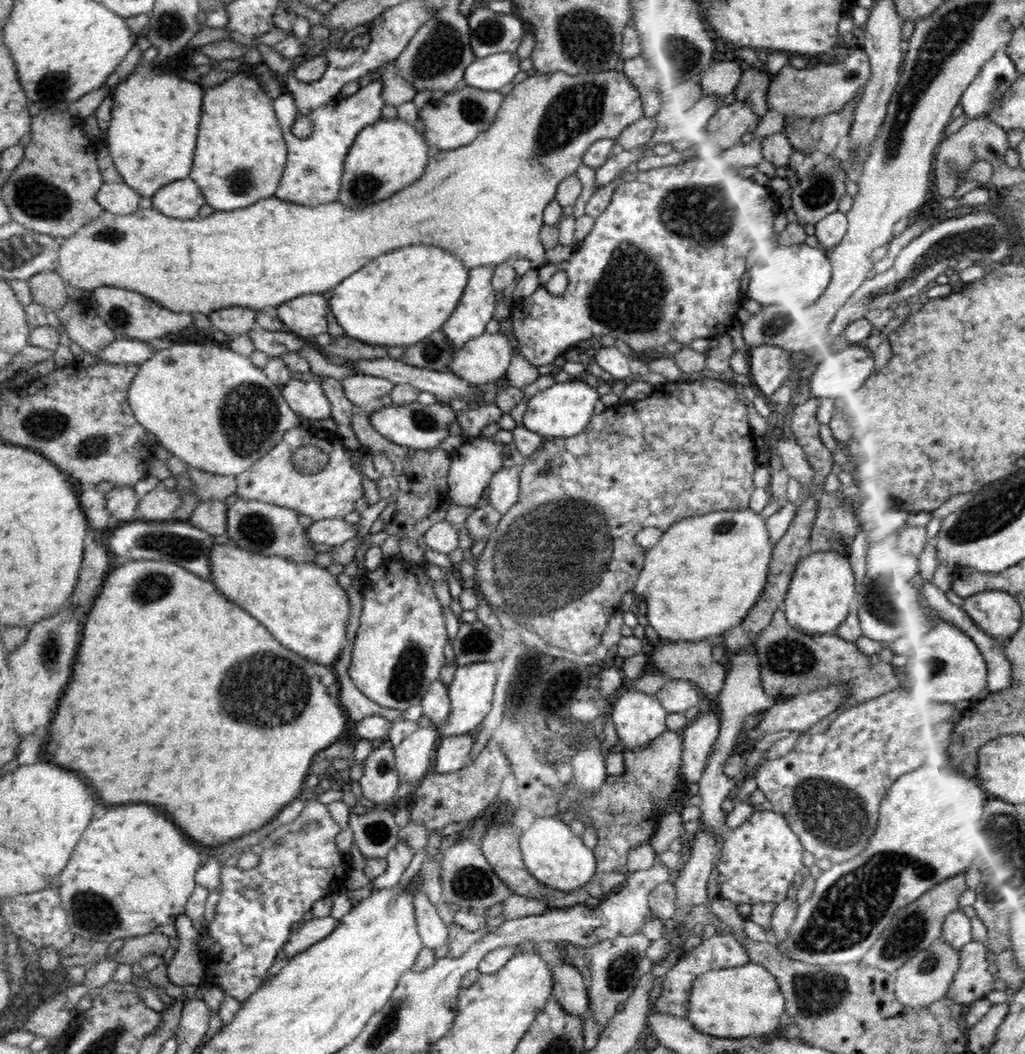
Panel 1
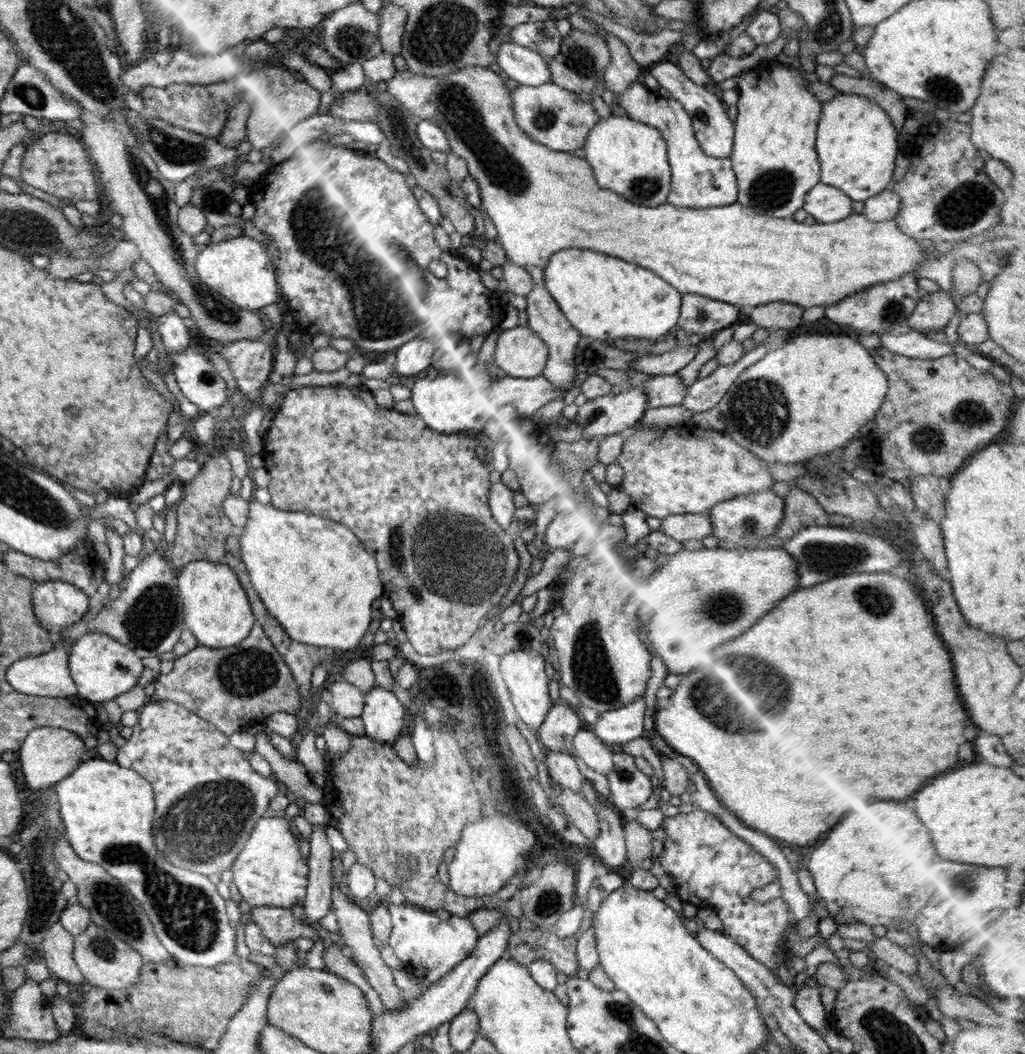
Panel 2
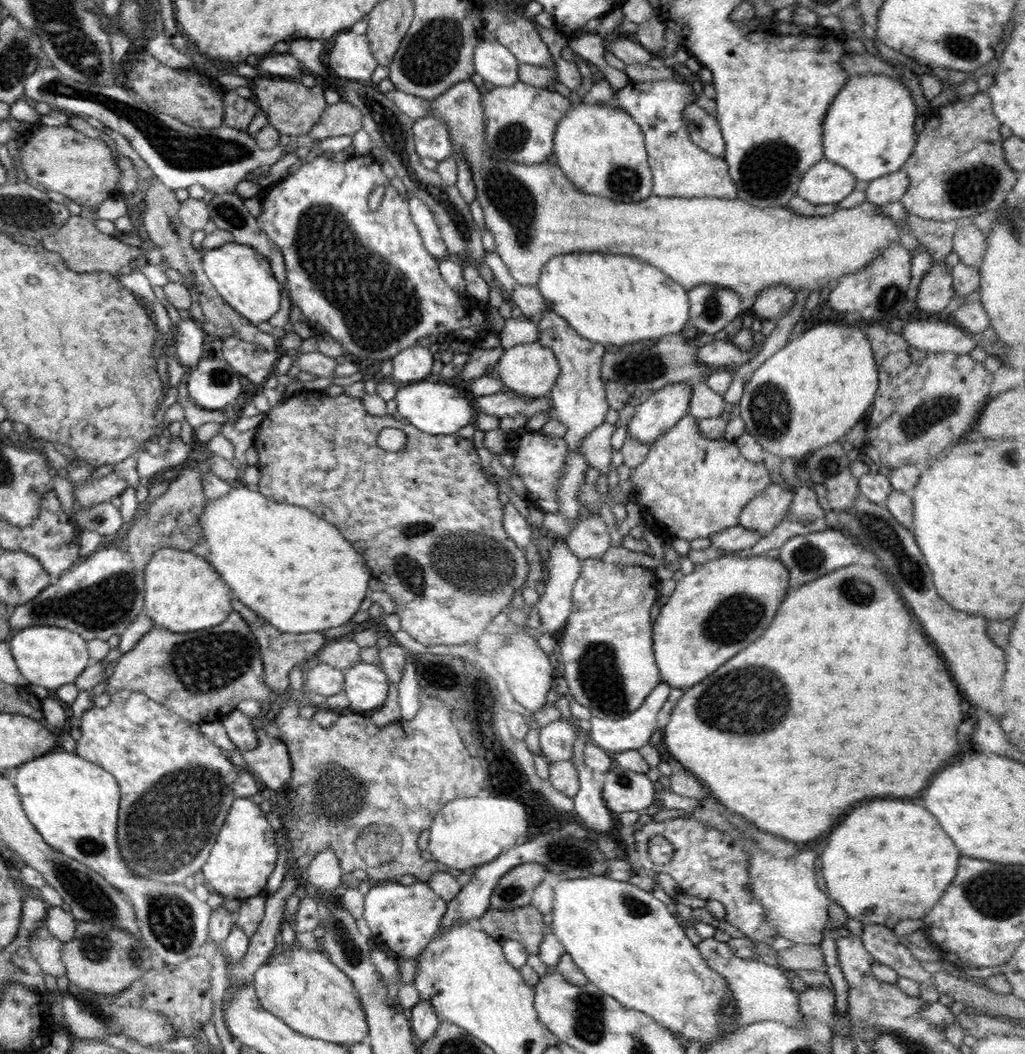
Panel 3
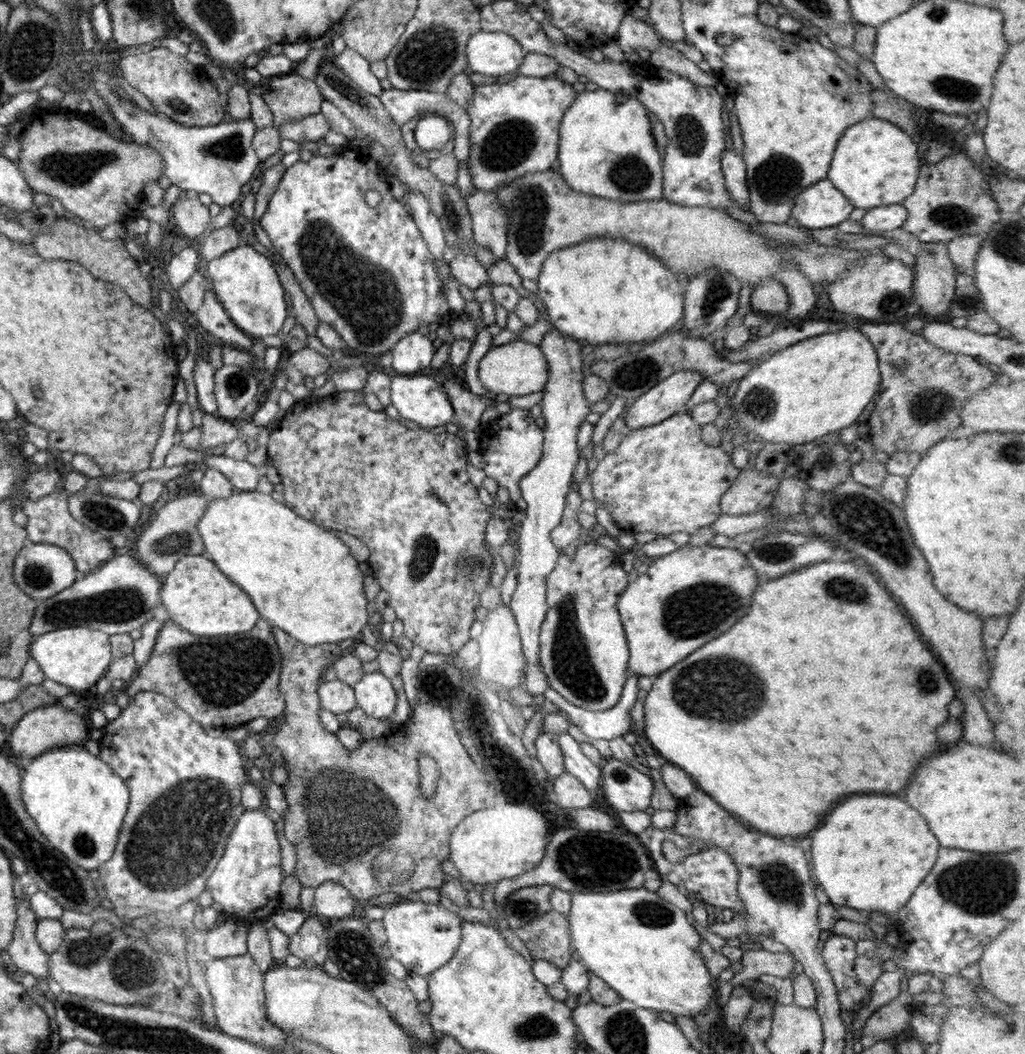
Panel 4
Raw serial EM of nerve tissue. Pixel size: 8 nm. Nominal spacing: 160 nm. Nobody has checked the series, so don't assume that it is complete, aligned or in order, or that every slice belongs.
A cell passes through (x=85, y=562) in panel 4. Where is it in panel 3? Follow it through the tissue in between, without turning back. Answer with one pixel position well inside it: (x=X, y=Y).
(x=53, y=539)

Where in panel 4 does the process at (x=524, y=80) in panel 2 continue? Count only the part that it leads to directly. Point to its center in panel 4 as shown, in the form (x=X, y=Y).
(x=494, y=53)

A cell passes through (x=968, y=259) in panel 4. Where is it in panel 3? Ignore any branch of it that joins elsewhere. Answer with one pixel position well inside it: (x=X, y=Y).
(x=972, y=245)

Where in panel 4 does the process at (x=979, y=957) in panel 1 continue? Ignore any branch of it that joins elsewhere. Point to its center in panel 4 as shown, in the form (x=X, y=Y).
(x=26, y=956)

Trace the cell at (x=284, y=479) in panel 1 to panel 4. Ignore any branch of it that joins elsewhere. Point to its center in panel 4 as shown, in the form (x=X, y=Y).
(x=657, y=481)

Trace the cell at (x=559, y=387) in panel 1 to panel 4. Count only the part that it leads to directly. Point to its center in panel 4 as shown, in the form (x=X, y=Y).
(x=418, y=399)

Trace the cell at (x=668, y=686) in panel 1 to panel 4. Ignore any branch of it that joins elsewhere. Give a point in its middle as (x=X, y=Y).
(x=336, y=697)

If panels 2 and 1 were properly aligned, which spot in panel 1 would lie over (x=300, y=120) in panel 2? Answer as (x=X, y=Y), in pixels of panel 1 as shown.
(x=721, y=140)

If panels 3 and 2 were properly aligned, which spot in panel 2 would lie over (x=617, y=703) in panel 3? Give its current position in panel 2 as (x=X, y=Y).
(x=603, y=690)

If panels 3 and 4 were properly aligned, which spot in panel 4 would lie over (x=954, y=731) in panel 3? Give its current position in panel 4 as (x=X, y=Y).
(x=944, y=733)

